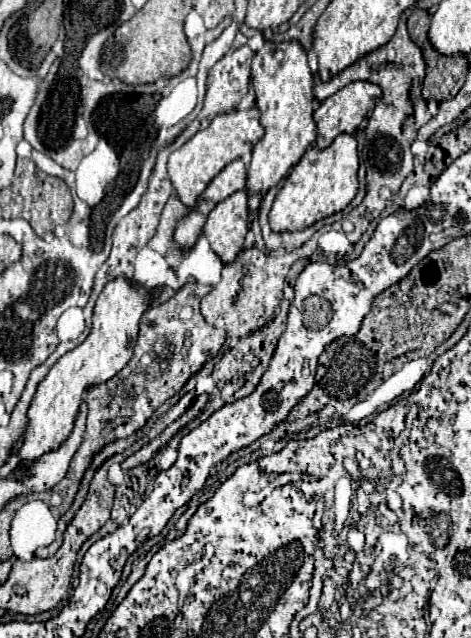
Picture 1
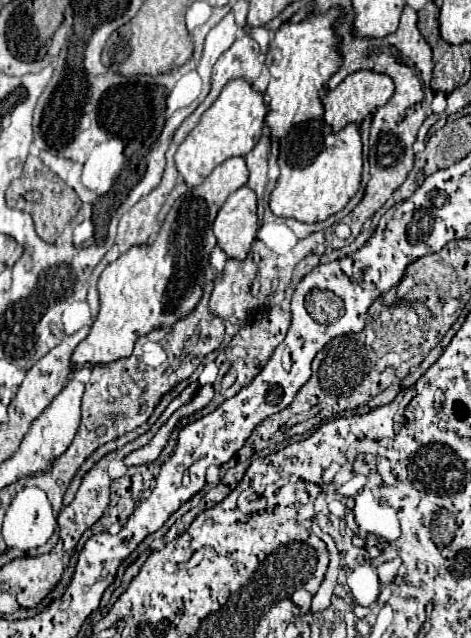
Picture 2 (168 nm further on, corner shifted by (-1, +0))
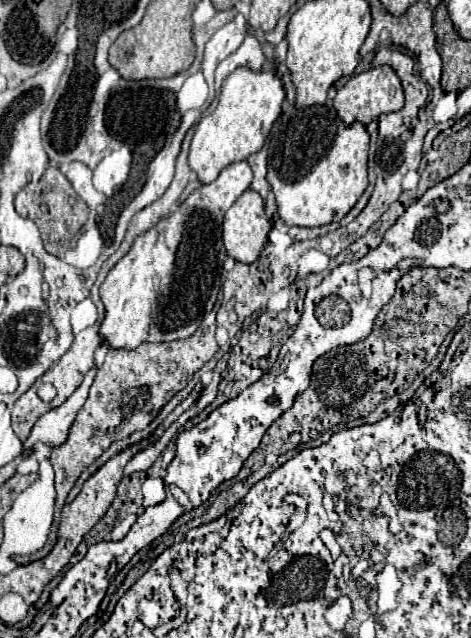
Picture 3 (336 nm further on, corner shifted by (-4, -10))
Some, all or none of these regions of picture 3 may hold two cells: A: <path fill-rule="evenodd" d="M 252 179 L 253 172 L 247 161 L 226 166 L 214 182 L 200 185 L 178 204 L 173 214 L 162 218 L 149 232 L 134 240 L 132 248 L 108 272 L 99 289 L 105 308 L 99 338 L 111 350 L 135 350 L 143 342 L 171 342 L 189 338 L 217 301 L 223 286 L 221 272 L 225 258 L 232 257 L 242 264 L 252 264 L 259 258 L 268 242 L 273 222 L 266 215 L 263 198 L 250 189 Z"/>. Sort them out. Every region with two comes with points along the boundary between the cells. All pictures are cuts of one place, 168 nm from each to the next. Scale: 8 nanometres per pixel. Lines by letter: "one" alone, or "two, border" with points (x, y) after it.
A: two, border (249, 189), (246, 189), (227, 208), (223, 215), (221, 240), (227, 256)

